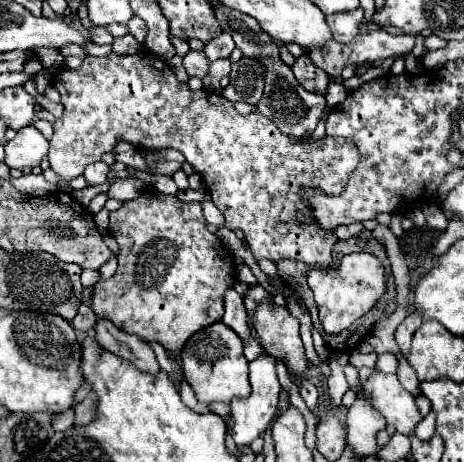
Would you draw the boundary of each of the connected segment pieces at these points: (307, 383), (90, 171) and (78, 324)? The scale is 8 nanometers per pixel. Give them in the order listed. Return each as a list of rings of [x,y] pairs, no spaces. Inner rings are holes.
[[[303,379],[300,386],[299,393],[306,402],[307,407],[316,414],[315,409],[319,399],[319,392],[317,387],[309,379]]]
[[[97,161],[97,163],[89,165],[83,175],[89,181],[89,185],[101,185],[107,179],[107,171],[109,171],[109,167],[103,161]]]
[[[83,303],[79,307],[79,313],[73,319],[73,327],[79,329],[79,331],[89,331],[89,329],[93,329],[93,325],[95,325],[95,313],[91,311],[89,305]]]

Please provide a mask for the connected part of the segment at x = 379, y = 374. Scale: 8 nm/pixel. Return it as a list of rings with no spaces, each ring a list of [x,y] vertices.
[[[371,367],[369,377],[363,381],[363,391],[389,425],[393,425],[403,435],[413,433],[421,415],[413,395],[407,393],[407,389],[399,383],[397,375]]]

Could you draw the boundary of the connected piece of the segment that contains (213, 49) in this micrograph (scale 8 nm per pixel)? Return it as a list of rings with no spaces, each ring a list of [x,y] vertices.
[[[221,33],[219,37],[211,39],[211,41],[205,45],[205,55],[207,55],[211,61],[217,61],[217,59],[229,57],[233,49],[235,49],[235,43],[233,43],[231,35]]]

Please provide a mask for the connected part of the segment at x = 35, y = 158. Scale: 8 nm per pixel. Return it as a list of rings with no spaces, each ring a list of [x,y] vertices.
[[[33,125],[23,127],[13,141],[5,143],[5,163],[13,169],[37,167],[47,153],[49,141]]]

